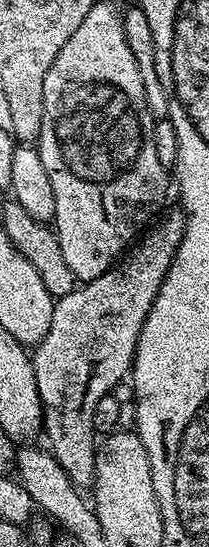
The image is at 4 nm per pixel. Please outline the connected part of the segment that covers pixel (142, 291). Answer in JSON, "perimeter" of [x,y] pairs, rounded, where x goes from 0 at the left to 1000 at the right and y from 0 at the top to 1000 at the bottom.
{"perimeter":[[[837,382],[804,393],[789,389],[608,459],[603,470],[488,505],[368,521],[316,541],[263,547],[239,607],[148,642],[182,724],[211,748],[201,793],[230,799],[225,821],[368,892],[435,890],[450,878],[469,814],[450,746],[488,724],[541,718],[550,706],[617,689],[679,592],[794,497],[813,497],[852,446],[871,446],[885,397],[876,382]]]}

